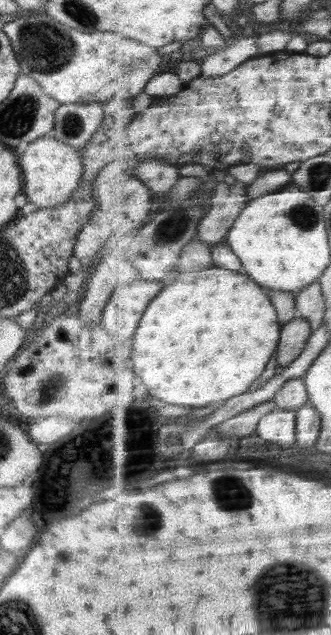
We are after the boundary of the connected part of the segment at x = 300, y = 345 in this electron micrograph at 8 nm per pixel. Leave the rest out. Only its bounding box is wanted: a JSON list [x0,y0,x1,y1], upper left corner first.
[277,317,314,369]

